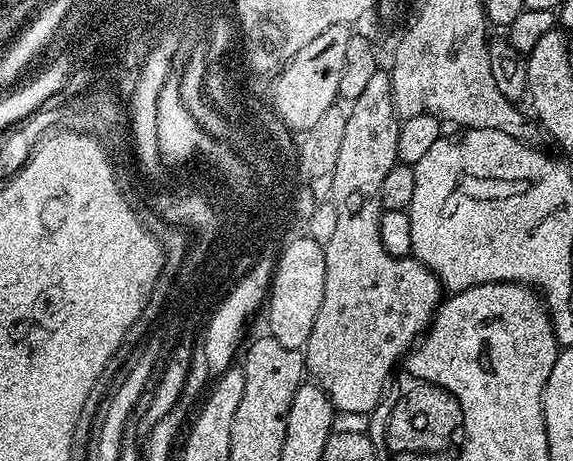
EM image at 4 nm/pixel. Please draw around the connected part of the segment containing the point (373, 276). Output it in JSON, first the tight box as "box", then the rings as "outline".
{"box":[305,68,445,415],"outline":[[[381,68],[377,72],[373,72],[373,76],[369,79],[369,84],[365,88],[365,92],[361,92],[361,96],[357,96],[357,100],[350,103],[347,110],[345,136],[341,140],[341,149],[337,155],[337,169],[333,171],[333,188],[331,189],[331,197],[329,199],[333,204],[333,208],[337,208],[337,225],[335,231],[333,231],[332,238],[323,247],[323,251],[325,252],[325,296],[321,296],[321,308],[317,312],[317,320],[313,320],[313,332],[309,332],[309,340],[305,347],[306,373],[314,381],[318,382],[319,386],[329,396],[331,403],[335,405],[336,411],[340,414],[357,412],[358,414],[370,415],[371,411],[378,406],[379,401],[383,399],[393,371],[403,361],[407,351],[423,337],[427,327],[431,325],[431,319],[434,318],[435,311],[438,310],[440,301],[445,294],[443,287],[440,285],[439,278],[424,262],[420,262],[414,256],[410,258],[393,256],[389,252],[385,252],[385,244],[381,244],[381,232],[379,231],[379,215],[381,213],[379,193],[381,192],[381,184],[385,180],[385,175],[389,172],[389,168],[393,168],[399,162],[397,140],[399,139],[400,125],[401,119],[391,105],[391,75],[386,69]]]}

